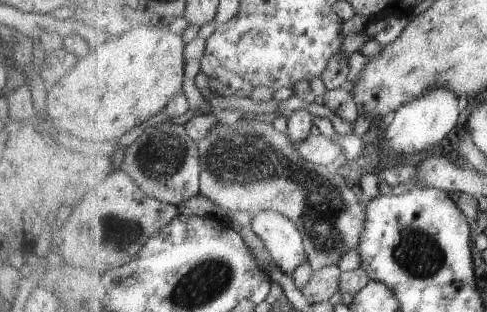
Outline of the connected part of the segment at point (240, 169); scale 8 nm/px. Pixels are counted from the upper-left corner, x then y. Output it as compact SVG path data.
M245 115L232 125L219 123L204 141L197 142L201 151L201 189L203 196L209 197L226 211L248 211L254 215L266 210L274 210L297 223L301 231L307 259L313 271L336 266L349 251L360 245L365 233L366 202L356 197L356 193L346 185L344 177L332 167L319 166L306 161L293 146L294 141L285 132L274 129L269 119Z

